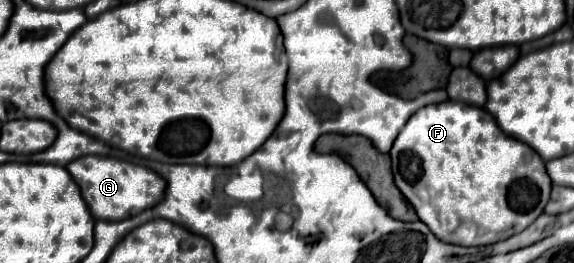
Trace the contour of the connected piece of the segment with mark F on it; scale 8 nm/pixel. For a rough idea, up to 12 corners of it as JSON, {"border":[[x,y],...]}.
{"border":[[486,109],[414,113],[394,181],[440,241],[522,233],[546,163]]}

